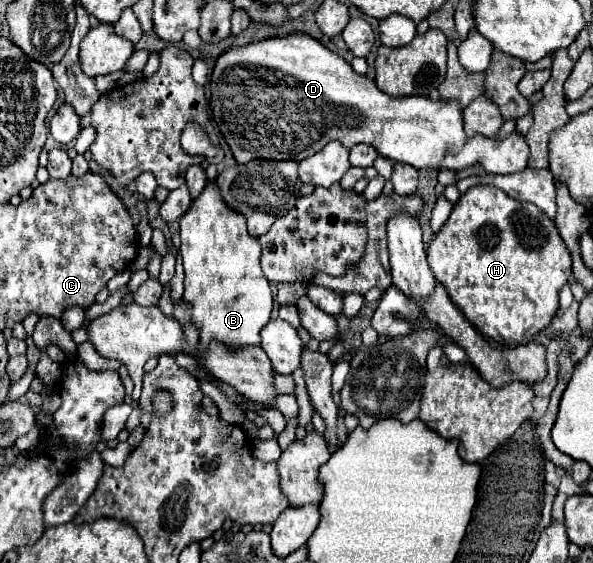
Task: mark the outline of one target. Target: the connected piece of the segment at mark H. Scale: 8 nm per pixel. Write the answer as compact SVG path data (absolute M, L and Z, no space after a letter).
M472 186L458 198L448 222L428 246L428 264L468 322L480 334L506 346L534 340L552 322L558 310L558 292L572 274L570 252L556 234L554 222L534 204L514 200L494 186Z

